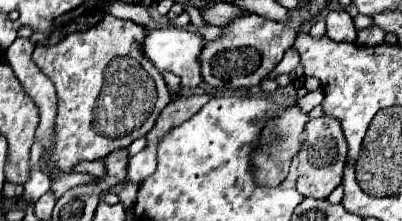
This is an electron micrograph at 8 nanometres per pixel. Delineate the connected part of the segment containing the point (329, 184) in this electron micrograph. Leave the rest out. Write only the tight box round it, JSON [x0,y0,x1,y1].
[297,117,347,199]

